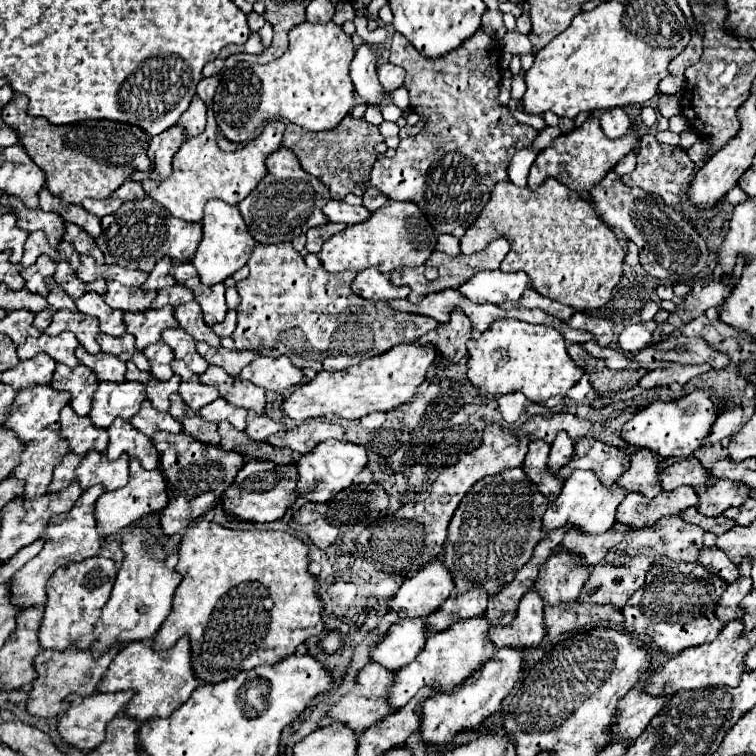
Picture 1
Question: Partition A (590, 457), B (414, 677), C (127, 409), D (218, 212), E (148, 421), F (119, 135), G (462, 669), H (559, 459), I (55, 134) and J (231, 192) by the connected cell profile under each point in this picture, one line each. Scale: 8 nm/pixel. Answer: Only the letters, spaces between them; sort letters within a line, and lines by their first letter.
A
B G
C
D
E
F I
H
J

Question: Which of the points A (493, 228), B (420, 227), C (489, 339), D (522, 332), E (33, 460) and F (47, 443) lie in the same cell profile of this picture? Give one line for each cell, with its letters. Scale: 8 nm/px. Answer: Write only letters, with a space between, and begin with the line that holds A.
A
B
C D
E F

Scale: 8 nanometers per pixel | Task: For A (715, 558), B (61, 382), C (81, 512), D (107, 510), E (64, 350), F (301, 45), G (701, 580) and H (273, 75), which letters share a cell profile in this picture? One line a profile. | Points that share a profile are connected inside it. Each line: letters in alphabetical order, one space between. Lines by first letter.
A
B
C
D
E
F H
G

